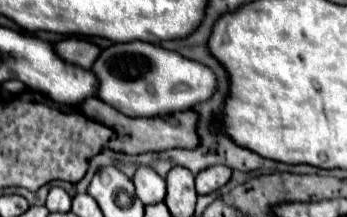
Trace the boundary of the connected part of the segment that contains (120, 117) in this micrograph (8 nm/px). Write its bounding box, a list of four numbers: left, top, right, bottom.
[80,98,200,154]

